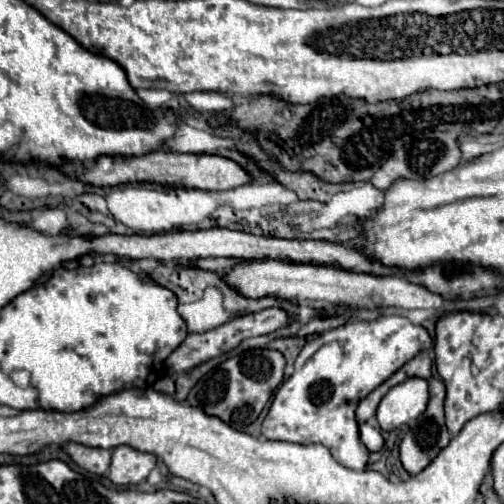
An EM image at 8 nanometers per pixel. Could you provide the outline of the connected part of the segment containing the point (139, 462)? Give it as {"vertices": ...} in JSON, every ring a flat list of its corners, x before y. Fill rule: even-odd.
{"vertices":[[120,445,112,451,112,463,108,471,108,479,118,487,138,485,148,477,148,473,156,467,156,457,150,453,142,453]]}

